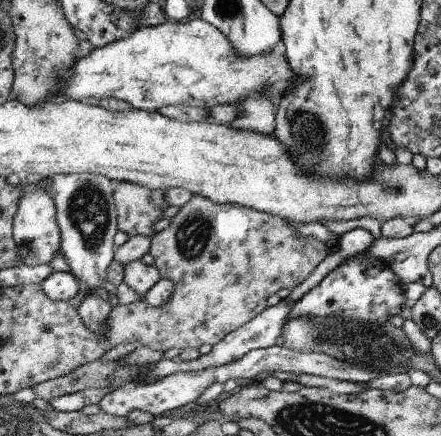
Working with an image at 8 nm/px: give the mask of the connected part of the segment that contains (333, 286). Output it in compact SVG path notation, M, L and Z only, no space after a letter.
M362 254L342 261L327 273L322 280L295 301L287 318L327 318L335 316L341 320L355 320L355 322L372 322L383 324L388 318L399 315L405 305L405 296L400 287L405 282L399 282L397 276L389 270L389 266L379 265L377 260L367 258Z

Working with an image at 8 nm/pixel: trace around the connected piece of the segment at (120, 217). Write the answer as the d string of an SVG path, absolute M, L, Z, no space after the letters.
M119 182L112 192L116 230L125 232L128 237L153 236L153 224L161 219L161 212L166 209L162 195L157 189Z

